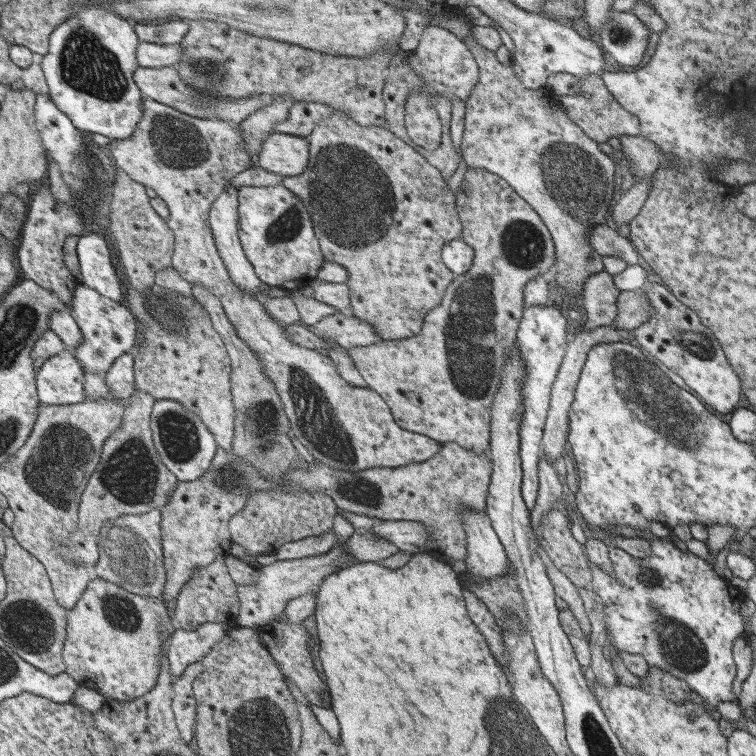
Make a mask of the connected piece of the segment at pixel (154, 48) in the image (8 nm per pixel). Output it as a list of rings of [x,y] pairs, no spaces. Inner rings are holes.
[[[142,41],[138,47],[138,63],[149,69],[175,66],[181,55],[183,52],[180,43],[153,44]]]

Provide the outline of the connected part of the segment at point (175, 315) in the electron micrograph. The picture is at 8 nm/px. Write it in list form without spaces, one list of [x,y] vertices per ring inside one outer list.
[[[155,284],[144,293],[129,287],[127,302],[133,314],[146,324],[144,341],[135,354],[137,388],[148,392],[155,400],[174,400],[196,413],[212,432],[219,450],[231,451],[232,365],[223,341],[210,323],[209,313],[193,295],[181,296]]]

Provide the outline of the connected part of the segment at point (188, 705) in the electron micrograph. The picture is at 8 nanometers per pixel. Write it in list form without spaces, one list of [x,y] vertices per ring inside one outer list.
[[[193,663],[174,680],[175,694],[172,696],[172,712],[175,714],[176,727],[180,735],[188,743],[192,743],[196,726],[196,704],[191,685],[203,669],[201,663]]]

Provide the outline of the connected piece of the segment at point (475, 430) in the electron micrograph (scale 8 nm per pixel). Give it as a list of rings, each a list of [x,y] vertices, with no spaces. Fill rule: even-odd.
[[[467,166],[461,188],[462,190],[471,188],[473,194],[481,196],[479,200],[495,198],[497,202],[495,230],[481,228],[481,226],[489,226],[489,224],[481,224],[481,216],[465,218],[465,214],[458,212],[463,228],[460,239],[468,244],[473,252],[476,252],[475,258],[472,259],[472,266],[465,274],[457,275],[457,278],[448,284],[439,306],[428,312],[423,326],[415,336],[397,340],[380,339],[369,346],[343,350],[351,357],[366,386],[378,393],[384,401],[388,401],[395,421],[402,429],[432,437],[440,444],[455,442],[463,445],[464,448],[475,449],[476,452],[487,455],[491,438],[489,423],[492,400],[500,384],[501,364],[503,364],[501,352],[505,348],[507,353],[515,342],[515,332],[524,308],[524,287],[536,276],[547,276],[549,268],[556,262],[556,249],[548,227],[537,216],[532,205],[524,201],[501,177],[483,168]]]

